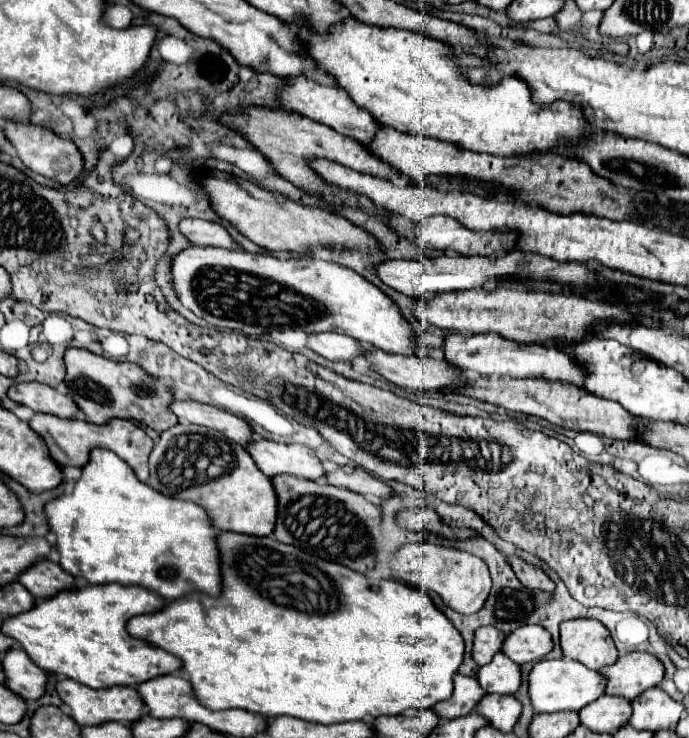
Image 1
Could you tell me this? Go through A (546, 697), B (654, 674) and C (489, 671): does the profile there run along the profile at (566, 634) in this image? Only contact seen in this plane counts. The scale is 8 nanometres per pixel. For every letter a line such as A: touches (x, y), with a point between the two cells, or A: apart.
A: touches (580, 662)
B: touches (608, 664)
C: apart

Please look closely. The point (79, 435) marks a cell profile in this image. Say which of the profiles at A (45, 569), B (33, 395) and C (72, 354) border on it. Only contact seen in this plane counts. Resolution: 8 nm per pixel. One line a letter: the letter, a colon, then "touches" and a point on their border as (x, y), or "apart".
A: apart
B: touches (55, 414)
C: touches (112, 418)

